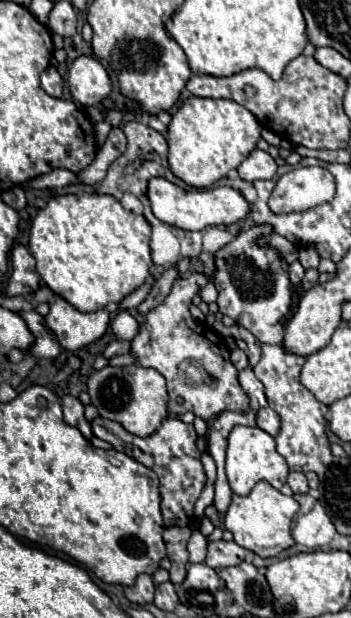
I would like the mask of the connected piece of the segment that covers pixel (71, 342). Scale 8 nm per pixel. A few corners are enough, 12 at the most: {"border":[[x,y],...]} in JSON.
{"border":[[57,297],[45,323],[63,349],[103,337],[105,309],[81,313]]}

